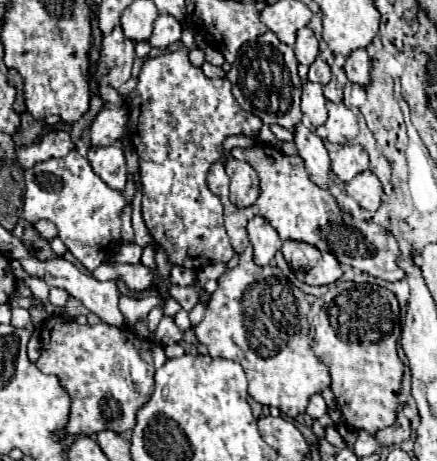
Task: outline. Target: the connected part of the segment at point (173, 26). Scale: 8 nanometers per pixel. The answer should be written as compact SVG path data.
M158 16L154 22L154 32L150 38L150 46L154 48L168 48L170 44L180 40L180 22L172 16Z

